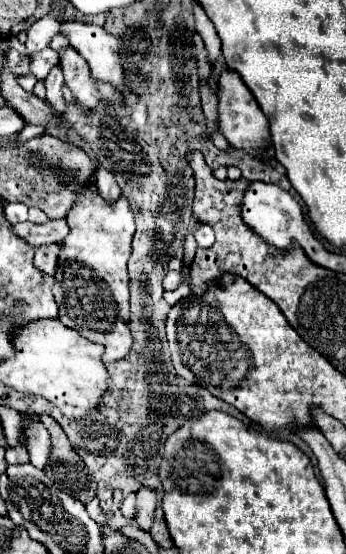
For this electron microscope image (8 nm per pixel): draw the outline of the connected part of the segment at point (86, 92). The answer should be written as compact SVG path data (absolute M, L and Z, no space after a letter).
M67 47L59 53L59 63L65 73L65 85L71 89L73 97L81 105L81 109L89 115L93 113L101 103L101 87L91 77L87 69L87 61L75 53L75 49Z

